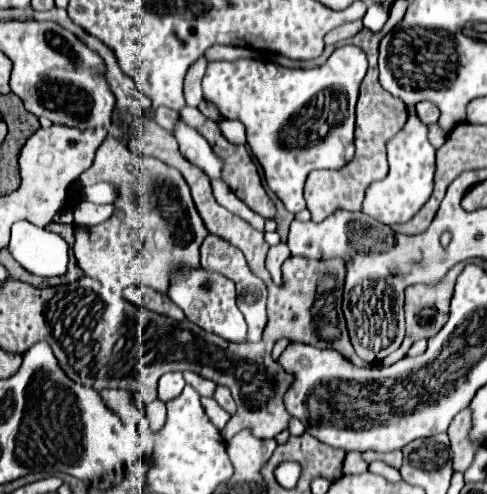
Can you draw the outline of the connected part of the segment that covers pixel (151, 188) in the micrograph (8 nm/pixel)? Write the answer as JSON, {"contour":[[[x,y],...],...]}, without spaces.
{"contour":[[[108,135],[100,145],[100,149],[96,151],[94,165],[76,179],[76,187],[78,189],[88,187],[98,181],[112,183],[118,193],[114,201],[116,211],[108,221],[96,227],[75,225],[73,209],[69,205],[60,208],[53,217],[53,222],[74,225],[74,235],[76,235],[74,253],[78,259],[78,267],[84,271],[84,275],[94,277],[102,285],[112,289],[109,291],[108,288],[106,291],[108,293],[105,295],[106,301],[112,301],[114,295],[123,297],[122,289],[124,289],[123,298],[128,299],[130,303],[144,309],[152,309],[154,313],[166,315],[170,319],[182,321],[184,319],[182,309],[176,307],[170,301],[170,297],[160,291],[166,291],[168,275],[172,273],[176,263],[184,267],[200,267],[198,249],[208,235],[192,203],[190,189],[184,177],[180,175],[178,169],[168,167],[160,159],[132,153],[124,143]]]}

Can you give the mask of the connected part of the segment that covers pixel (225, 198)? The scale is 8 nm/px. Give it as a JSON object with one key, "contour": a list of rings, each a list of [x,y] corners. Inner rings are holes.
{"contour":[[[212,179],[210,183],[212,183],[214,197],[216,197],[216,201],[218,201],[222,207],[226,207],[226,209],[232,211],[234,215],[242,217],[244,221],[250,223],[255,229],[264,231],[265,219],[252,211],[245,203],[242,203],[228,187],[224,187],[224,181]]]}

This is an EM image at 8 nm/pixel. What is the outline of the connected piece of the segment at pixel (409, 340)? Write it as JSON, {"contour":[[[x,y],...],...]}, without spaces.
{"contour":[[[466,263],[454,265],[444,275],[444,279],[440,283],[436,283],[436,285],[418,283],[418,285],[410,285],[406,289],[406,305],[404,305],[404,309],[406,309],[406,337],[404,337],[400,349],[396,351],[396,357],[392,355],[392,361],[394,359],[398,361],[400,357],[404,357],[408,353],[408,349],[412,347],[414,341],[418,341],[418,339],[430,339],[430,337],[434,337],[446,325],[446,321],[448,321],[448,305],[450,305],[450,299],[452,299],[452,289],[454,289],[456,277],[458,277],[460,269],[464,269],[464,265]]]}

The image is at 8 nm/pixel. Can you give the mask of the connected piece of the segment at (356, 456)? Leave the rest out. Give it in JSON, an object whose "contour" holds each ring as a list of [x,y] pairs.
{"contour":[[[347,452],[343,467],[342,474],[353,474],[353,473],[363,473],[368,470],[368,464],[362,458],[362,454],[360,452]]]}

